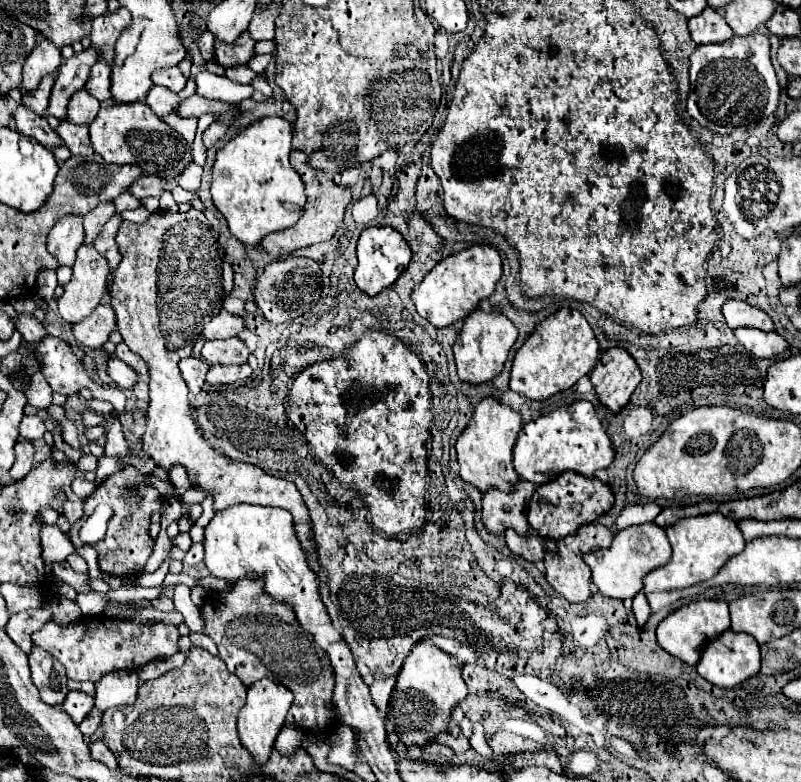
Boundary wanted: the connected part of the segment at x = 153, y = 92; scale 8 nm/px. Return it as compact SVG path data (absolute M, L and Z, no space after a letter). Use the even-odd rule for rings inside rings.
M151 86L145 102L149 104L149 108L151 108L157 116L165 116L165 114L175 112L175 108L179 106L181 98L179 98L179 94L171 92L171 90L165 88L165 86Z

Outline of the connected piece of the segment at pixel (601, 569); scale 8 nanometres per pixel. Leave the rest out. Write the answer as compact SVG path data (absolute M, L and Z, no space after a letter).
M639 524L627 530L621 530L613 536L611 548L599 548L593 550L591 554L585 554L585 562L593 572L593 582L599 588L599 592L607 598L617 598L617 600L627 600L635 598L643 590L643 578L665 566L671 558L671 544L665 536L663 528L657 528L657 524Z

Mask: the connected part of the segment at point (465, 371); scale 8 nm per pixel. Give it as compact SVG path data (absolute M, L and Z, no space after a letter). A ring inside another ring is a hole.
M477 308L477 312L465 318L465 326L457 336L457 342L453 344L459 378L469 384L481 384L481 382L493 380L503 370L503 364L515 340L517 340L517 328L507 316L499 312L487 314L481 308Z

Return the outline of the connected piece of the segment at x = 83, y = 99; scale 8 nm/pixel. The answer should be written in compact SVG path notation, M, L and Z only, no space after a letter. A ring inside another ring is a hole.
M83 88L83 90L77 92L77 96L73 96L73 98L69 100L65 120L71 122L71 124L79 124L79 126L91 124L91 122L95 120L97 112L99 112L99 106L101 106L101 104L99 104L97 100L93 100L93 96L89 96L89 94L85 92L85 88Z

